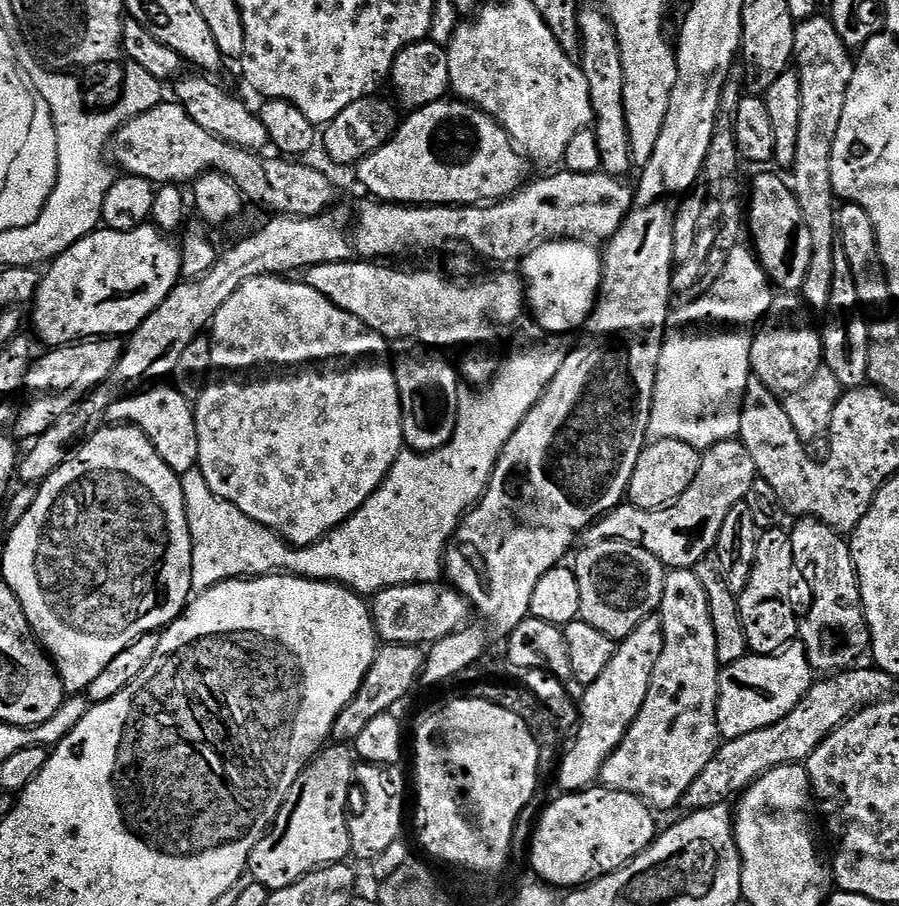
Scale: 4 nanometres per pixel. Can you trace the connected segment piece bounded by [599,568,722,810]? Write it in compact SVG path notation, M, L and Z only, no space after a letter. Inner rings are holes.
M674 568L665 575L658 615L664 631L662 658L658 658L658 666L654 666L650 690L638 718L634 718L622 742L610 754L610 758L606 758L599 783L606 788L634 794L656 810L679 809L686 790L690 790L690 782L694 782L694 778L706 770L706 762L714 758L722 743L716 717L722 666L718 662L718 642L714 642L714 626L710 622L706 590L702 590L702 582L698 582L695 570Z

